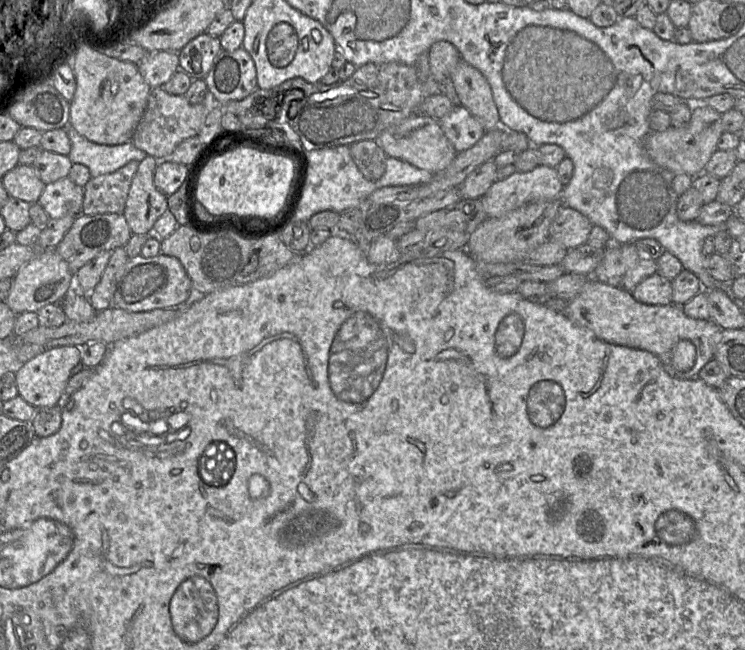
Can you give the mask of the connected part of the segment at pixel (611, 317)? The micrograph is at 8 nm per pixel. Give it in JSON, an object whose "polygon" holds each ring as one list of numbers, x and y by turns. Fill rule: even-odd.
{"polygon":[[592,276,579,294,569,302,567,317,575,324,592,330,605,342,651,352,660,359,670,376,679,379,698,377,702,367,714,358,723,330,711,319,688,317,679,305,644,304,637,301,631,292,604,284],[681,340,691,341,696,349,695,363,685,372,677,370,672,363,672,350]]}

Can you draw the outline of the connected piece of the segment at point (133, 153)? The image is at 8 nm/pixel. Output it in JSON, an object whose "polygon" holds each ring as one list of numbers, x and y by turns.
{"polygon":[[69,123,63,129,65,129,71,142,69,159,73,164,86,166,91,177,113,173,127,163,131,161,141,162,147,156,132,142,121,145,101,145,87,140]]}

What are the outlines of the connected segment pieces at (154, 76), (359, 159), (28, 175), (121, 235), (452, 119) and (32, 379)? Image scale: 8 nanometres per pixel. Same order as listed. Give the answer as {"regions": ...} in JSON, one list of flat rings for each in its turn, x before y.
{"regions":[[[149,52,136,65,151,88,162,87,179,70,179,57,177,52]],[[376,140,355,142,350,145,350,153,366,179,376,181,383,176,388,156]],[[18,164,2,178,3,185,10,197,29,204,38,202,45,185,32,165]],[[79,214,63,240,55,247,74,274,104,251,125,247,133,235,124,214]],[[456,104,438,121,457,153,472,147,486,132,481,122,461,104]],[[79,346,48,348,15,368,18,395,37,409,56,406,71,377,70,371,81,362]]]}

